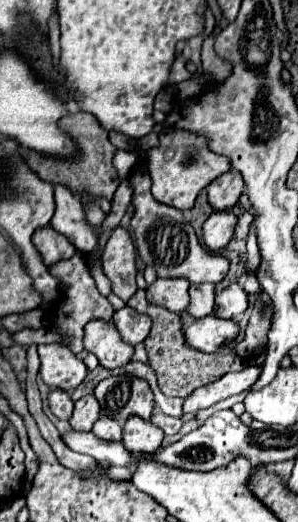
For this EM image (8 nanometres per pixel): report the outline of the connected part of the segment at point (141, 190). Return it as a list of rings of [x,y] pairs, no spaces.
[[[139,160],[129,176],[129,186],[133,188],[133,218],[131,218],[131,228],[135,232],[135,244],[137,244],[137,254],[145,262],[145,266],[157,266],[157,276],[159,278],[185,278],[191,284],[203,284],[211,282],[217,284],[225,278],[229,270],[229,260],[217,254],[209,254],[207,250],[201,248],[197,234],[185,214],[173,206],[161,204],[153,198],[151,194],[151,176],[147,170],[145,160]]]

